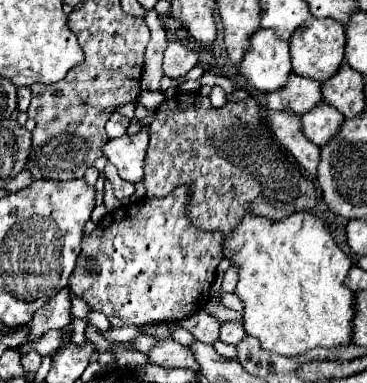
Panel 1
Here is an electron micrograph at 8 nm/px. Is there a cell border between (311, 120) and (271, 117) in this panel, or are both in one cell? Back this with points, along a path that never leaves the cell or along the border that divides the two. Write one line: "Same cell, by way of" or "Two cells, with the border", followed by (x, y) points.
Two cells, with the border (300, 116), (302, 133), (310, 141), (312, 141), (312, 143), (315, 143), (316, 145), (318, 145), (318, 147), (321, 148)

